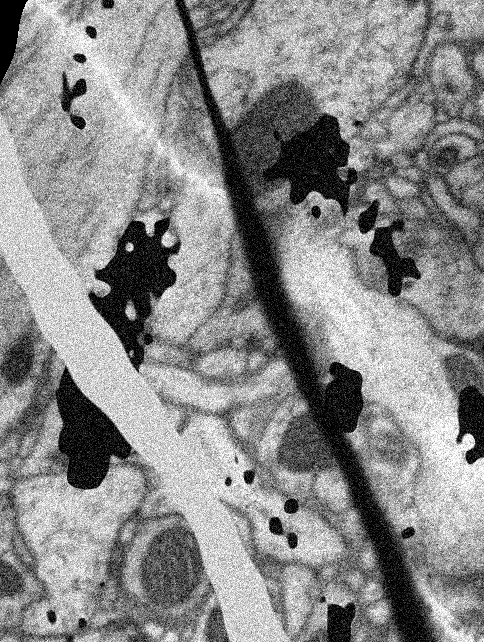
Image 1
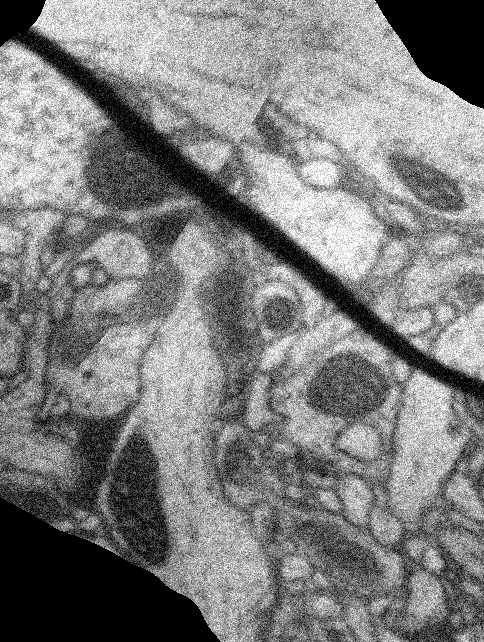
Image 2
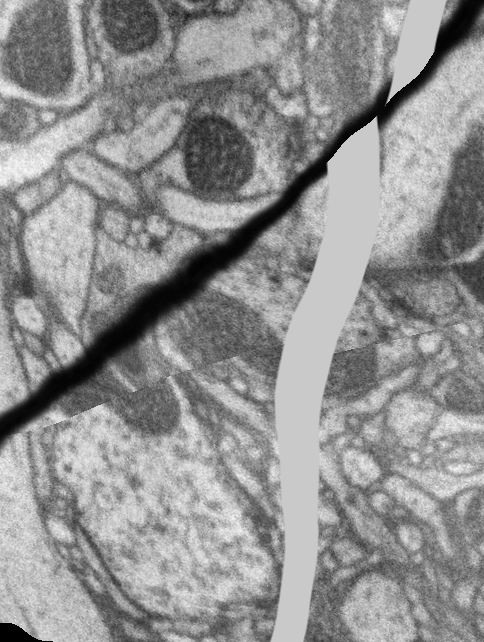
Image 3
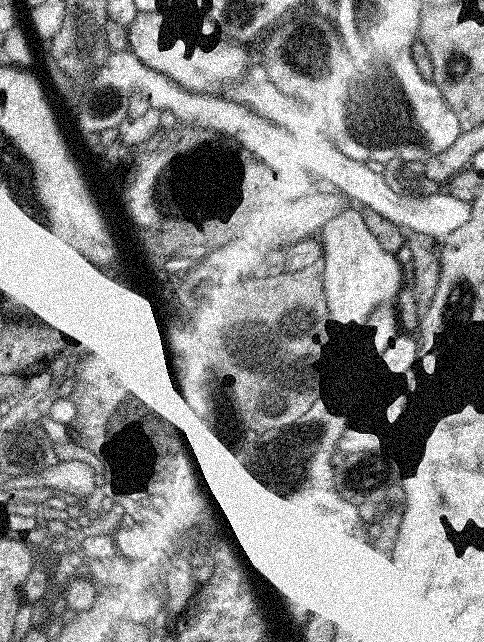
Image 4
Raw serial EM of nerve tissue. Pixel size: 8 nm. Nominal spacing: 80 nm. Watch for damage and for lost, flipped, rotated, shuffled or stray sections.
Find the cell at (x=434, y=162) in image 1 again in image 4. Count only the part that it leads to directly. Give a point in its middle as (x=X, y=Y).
(x=132, y=543)

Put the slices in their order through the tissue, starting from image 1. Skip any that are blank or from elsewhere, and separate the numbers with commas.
1, 2, 3, 4

